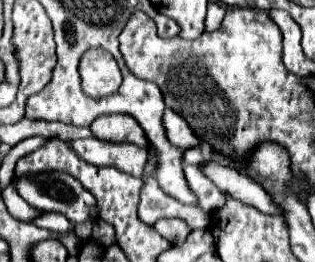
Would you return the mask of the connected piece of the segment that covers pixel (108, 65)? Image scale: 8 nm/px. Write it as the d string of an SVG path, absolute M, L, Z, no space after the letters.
M91 47L83 53L79 61L81 87L89 97L107 97L115 93L121 85L121 71L117 69L117 61L109 51L101 47Z

